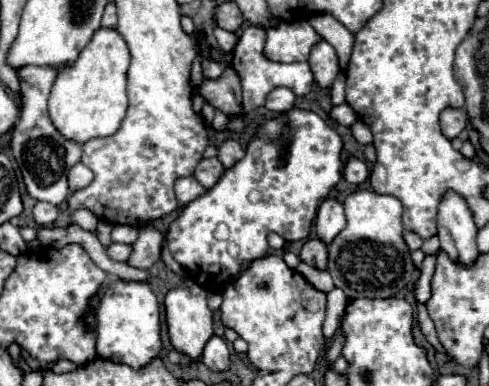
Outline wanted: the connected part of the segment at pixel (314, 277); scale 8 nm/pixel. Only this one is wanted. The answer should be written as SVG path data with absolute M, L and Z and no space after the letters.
M300 262L298 268L296 268L296 272L304 274L304 278L308 278L308 282L312 282L318 290L328 292L328 290L334 286L332 276L330 276L328 270L320 270L320 268L316 268L316 266L310 266L310 264L306 264L306 262Z

